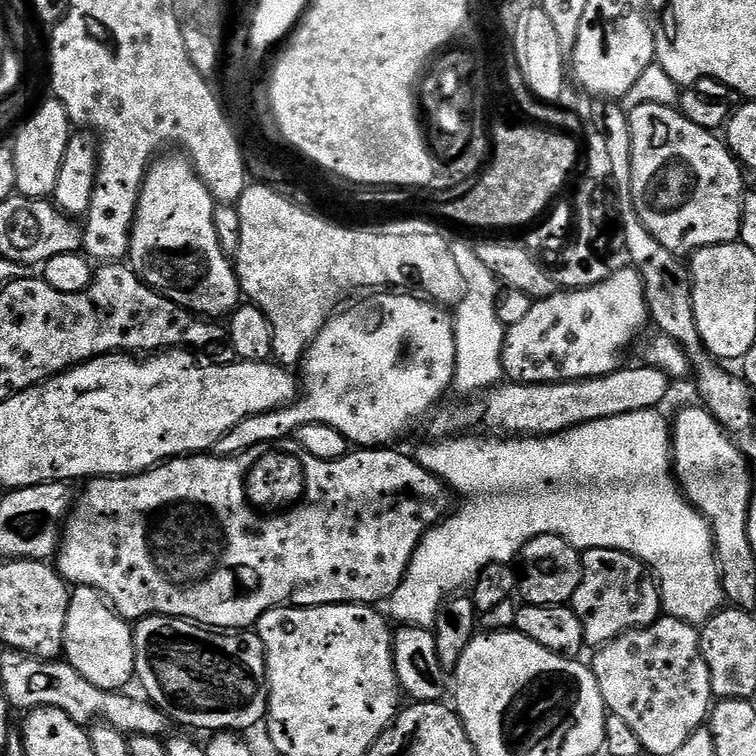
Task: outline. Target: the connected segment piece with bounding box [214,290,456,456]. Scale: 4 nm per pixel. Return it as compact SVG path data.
M376 290L361 296L364 297L357 304L325 322L308 347L302 361L302 391L295 401L284 408L238 422L234 430L217 442L215 455L236 456L270 440L287 440L307 424L334 426L334 430L348 439L349 445L360 450L392 446L415 420L422 419L424 415L427 417L437 407L435 404L447 394L448 388L450 392L453 387L452 379L456 373L452 316L444 313L447 311L431 299L418 300L414 297L417 295L405 294L400 290Z

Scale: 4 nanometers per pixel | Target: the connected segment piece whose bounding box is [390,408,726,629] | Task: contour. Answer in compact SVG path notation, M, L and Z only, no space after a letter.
M655 408L646 410L634 410L628 414L614 416L612 418L598 418L592 422L578 424L573 428L567 428L564 432L555 432L552 436L522 436L519 438L501 438L496 434L484 434L488 436L468 436L472 434L456 434L451 438L440 438L437 444L428 444L414 452L414 458L420 465L431 472L433 476L444 481L445 485L453 493L464 496L464 505L451 514L445 515L439 524L429 527L420 540L420 544L414 550L410 570L404 575L401 588L394 590L390 601L393 616L405 625L414 628L431 629L436 623L436 611L444 605L444 601L453 594L467 589L491 564L512 564L519 557L521 550L528 545L535 536L560 536L566 542L570 542L578 550L589 548L609 548L610 550L622 550L626 554L636 556L643 564L648 565L653 576L660 585L660 602L663 611L667 615L684 620L688 624L703 626L710 617L721 611L725 603L724 587L720 581L720 567L716 564L716 545L712 543L712 527L705 520L703 514L692 507L684 499L684 493L680 491L672 470L672 434L669 421L664 420L663 411Z

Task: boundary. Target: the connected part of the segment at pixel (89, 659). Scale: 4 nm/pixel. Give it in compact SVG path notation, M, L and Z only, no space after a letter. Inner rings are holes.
M93 588L71 589L66 614L63 655L82 678L94 682L102 690L118 692L127 689L136 675L136 651L132 637L134 628L115 612L112 605Z

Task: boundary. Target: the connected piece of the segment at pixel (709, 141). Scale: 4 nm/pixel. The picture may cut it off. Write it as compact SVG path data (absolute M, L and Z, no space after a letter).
M647 104L631 109L627 115L632 135L634 206L653 240L662 242L666 250L681 258L691 257L693 252L715 244L737 243L746 195L745 173L740 161L728 151L727 143L721 137L719 140L716 132L694 126L694 122L675 107Z

